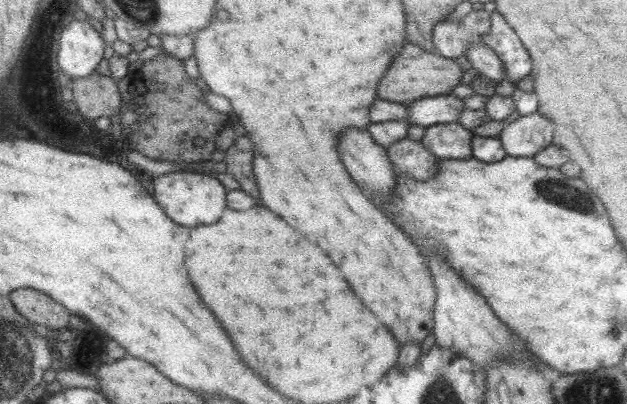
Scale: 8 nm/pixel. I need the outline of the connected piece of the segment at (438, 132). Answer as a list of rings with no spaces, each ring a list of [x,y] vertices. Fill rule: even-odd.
[[[438,123],[424,128],[420,142],[438,159],[463,159],[471,156],[472,137],[461,124]]]

